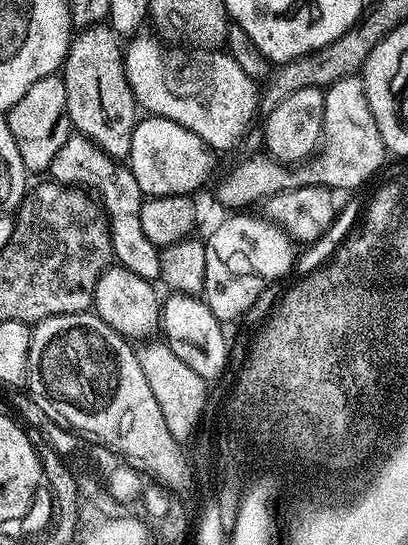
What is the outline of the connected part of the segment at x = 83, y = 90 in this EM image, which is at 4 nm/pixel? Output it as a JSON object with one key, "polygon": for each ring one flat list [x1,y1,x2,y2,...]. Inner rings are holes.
{"polygon":[[111,26,85,28,71,40,64,59,62,78,66,85,66,109,73,128,109,158,127,160,132,134,138,122,138,108,124,80,122,43]]}

